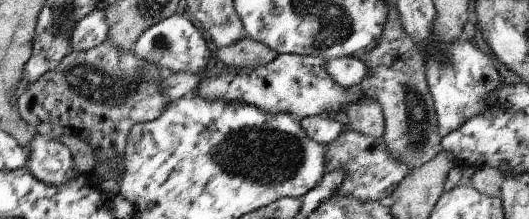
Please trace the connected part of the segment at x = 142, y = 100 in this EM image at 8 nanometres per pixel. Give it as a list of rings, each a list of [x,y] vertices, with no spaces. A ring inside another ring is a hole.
[[[105,40],[102,44],[84,51],[72,50],[56,68],[41,75],[38,80],[33,84],[28,85],[28,87],[24,87],[21,96],[18,99],[20,115],[30,123],[30,125],[34,126],[37,133],[43,137],[58,139],[60,135],[64,134],[78,135],[78,137],[92,147],[96,158],[100,158],[101,163],[103,163],[106,158],[111,158],[126,152],[127,139],[130,130],[136,128],[141,123],[156,120],[157,117],[160,117],[161,113],[165,111],[166,107],[168,107],[172,100],[161,91],[161,81],[165,77],[168,77],[170,73],[171,72],[168,72],[167,70],[158,70],[155,64],[151,64],[143,59],[138,59],[138,56],[134,54],[133,51],[122,54],[119,51],[119,48],[116,48],[108,40]]]

